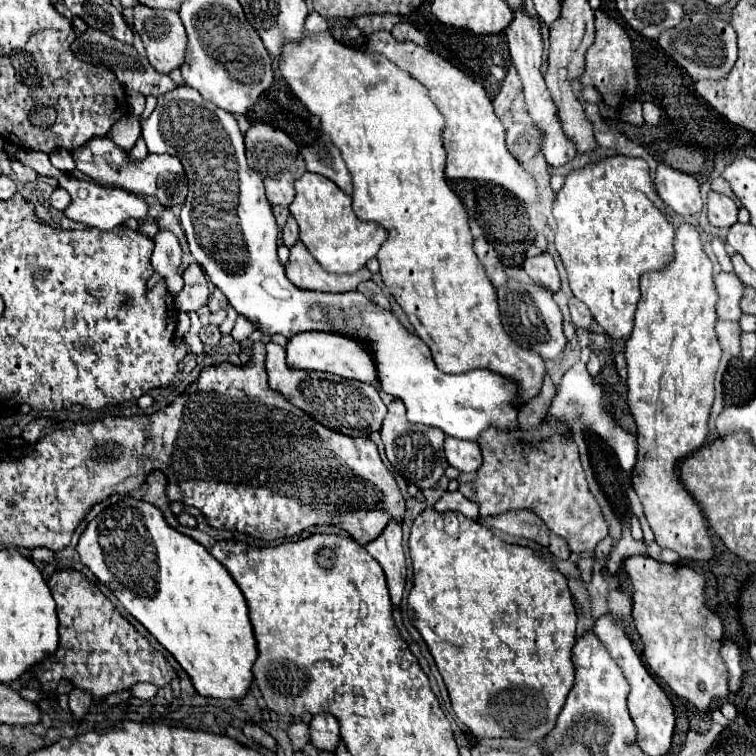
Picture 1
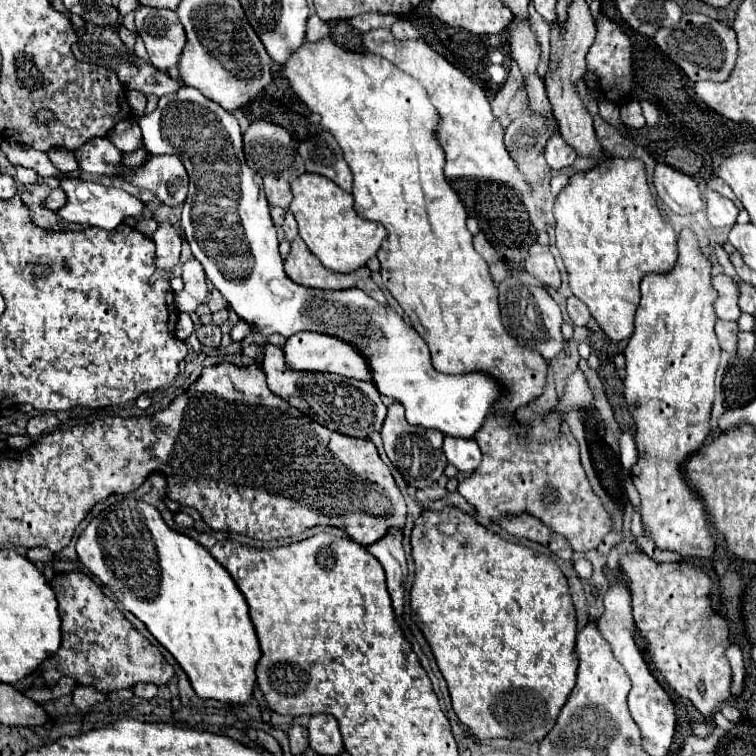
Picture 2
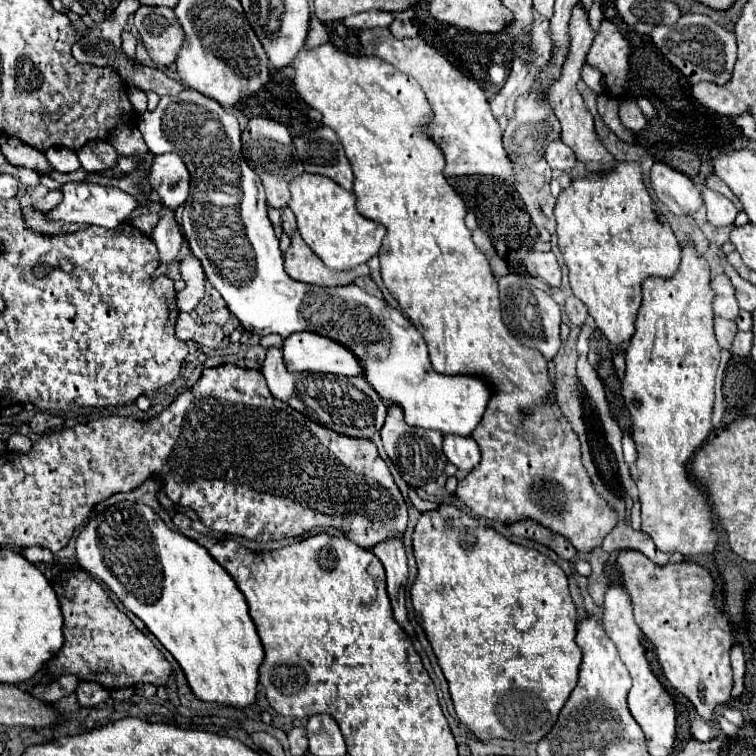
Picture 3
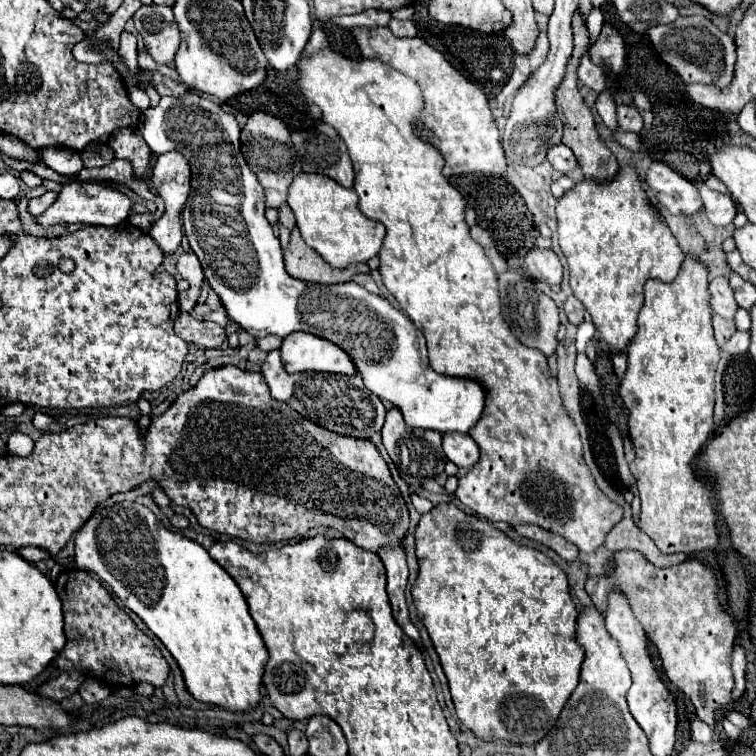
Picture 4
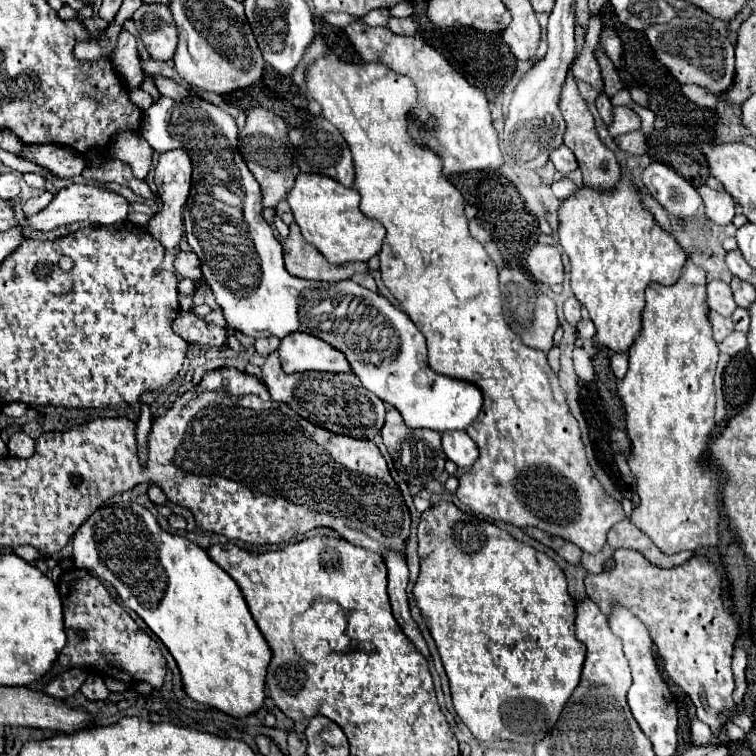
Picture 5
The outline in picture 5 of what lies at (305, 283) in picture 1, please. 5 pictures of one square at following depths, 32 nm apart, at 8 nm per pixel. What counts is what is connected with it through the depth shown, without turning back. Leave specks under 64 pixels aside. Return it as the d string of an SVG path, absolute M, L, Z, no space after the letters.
M296 224L290 226L290 236L282 248L284 248L286 270L296 278L318 280L318 282L340 282L352 278L354 272L368 270L364 262L350 262L346 266L328 264L326 258L302 238L300 228Z

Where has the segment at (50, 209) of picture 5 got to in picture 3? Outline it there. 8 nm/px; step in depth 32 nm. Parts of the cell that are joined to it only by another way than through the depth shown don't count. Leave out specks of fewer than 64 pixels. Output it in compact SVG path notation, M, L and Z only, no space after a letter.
M66 182L62 186L64 200L60 206L50 210L50 216L54 220L64 220L64 222L76 222L76 224L88 224L88 226L102 226L102 228L116 228L122 224L126 218L134 216L136 208L140 206L138 200L118 188L106 188L94 182Z

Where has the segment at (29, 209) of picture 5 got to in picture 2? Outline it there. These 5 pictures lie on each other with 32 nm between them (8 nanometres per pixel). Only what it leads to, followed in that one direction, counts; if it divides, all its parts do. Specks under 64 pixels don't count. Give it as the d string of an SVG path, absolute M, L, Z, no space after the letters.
M52 190L52 194L44 202L44 206L50 210L60 210L64 204L66 204L66 192L64 190Z

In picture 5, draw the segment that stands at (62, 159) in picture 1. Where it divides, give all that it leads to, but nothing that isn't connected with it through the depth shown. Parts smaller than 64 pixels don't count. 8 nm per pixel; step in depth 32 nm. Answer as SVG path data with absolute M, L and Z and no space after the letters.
M56 144L26 146L24 158L52 170L60 178L80 176L80 172L86 168L86 162L80 156L80 152L74 152L72 148L56 146Z

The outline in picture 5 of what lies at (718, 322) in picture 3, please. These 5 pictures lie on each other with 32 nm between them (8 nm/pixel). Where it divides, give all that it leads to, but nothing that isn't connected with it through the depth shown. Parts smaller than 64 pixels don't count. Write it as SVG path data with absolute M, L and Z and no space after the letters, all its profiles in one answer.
M710 312L710 322L714 328L714 340L720 344L728 334L734 332L734 322L730 318L722 318L716 312Z

